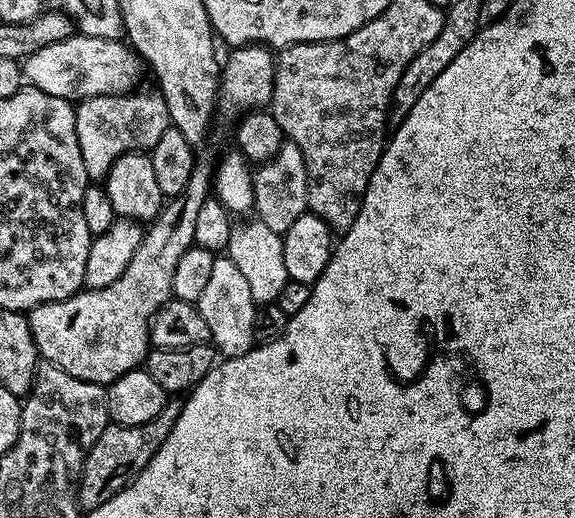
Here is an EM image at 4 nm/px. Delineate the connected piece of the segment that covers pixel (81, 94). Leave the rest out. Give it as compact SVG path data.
M75 33L66 40L56 41L55 44L45 45L30 56L23 58L20 63L25 82L31 87L44 93L52 93L52 97L81 101L97 95L125 95L139 86L138 78L144 72L144 64L137 51L131 49L125 42L116 39L101 39Z

